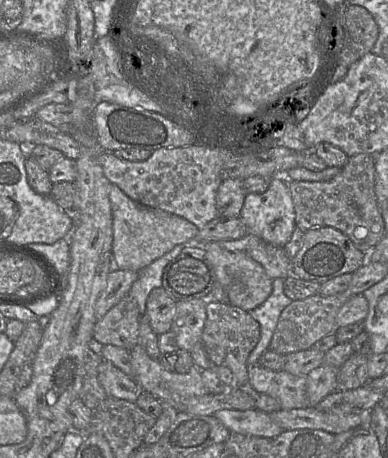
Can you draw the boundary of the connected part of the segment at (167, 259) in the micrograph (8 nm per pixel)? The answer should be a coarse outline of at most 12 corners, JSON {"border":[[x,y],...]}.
{"border":[[190,243],[172,250],[139,272],[129,294],[137,302],[140,317],[147,298],[162,287],[165,267]]}

